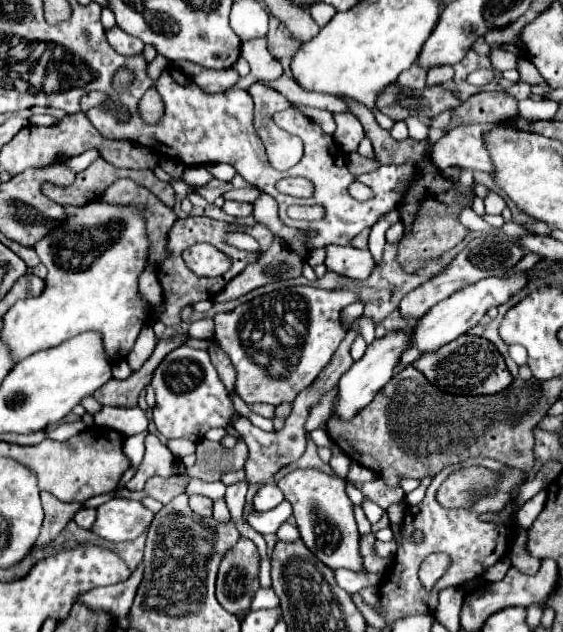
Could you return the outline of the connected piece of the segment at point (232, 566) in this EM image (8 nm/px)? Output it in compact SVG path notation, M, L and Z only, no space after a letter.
M240 538L238 544L224 556L218 570L216 598L224 610L236 616L250 610L250 604L258 590L258 572L260 554L256 550L256 544L248 538Z

